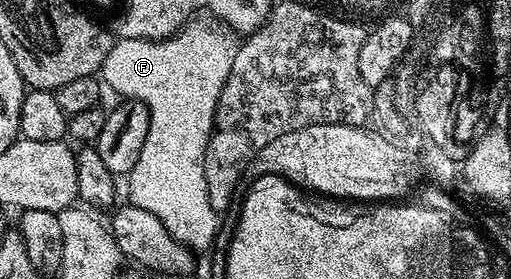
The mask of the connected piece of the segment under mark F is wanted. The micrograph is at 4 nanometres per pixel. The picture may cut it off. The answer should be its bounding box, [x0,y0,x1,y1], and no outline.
[102,17,238,253]

